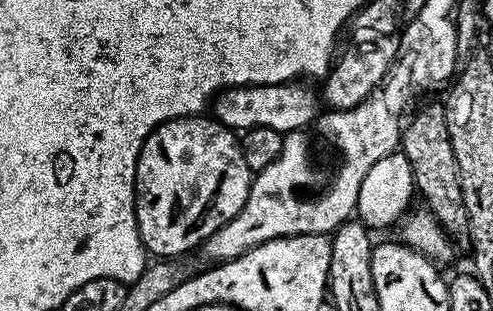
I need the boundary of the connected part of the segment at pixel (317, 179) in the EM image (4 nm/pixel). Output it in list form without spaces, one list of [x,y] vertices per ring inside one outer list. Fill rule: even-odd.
[[[387,76],[367,98],[355,104],[355,108],[330,109],[328,112],[318,113],[308,128],[289,131],[283,140],[283,152],[279,152],[279,160],[256,171],[255,177],[250,181],[247,204],[243,204],[239,216],[223,224],[223,228],[219,228],[206,242],[201,243],[200,253],[205,253],[210,258],[210,263],[220,264],[230,262],[231,259],[246,254],[251,248],[276,238],[290,238],[300,234],[332,235],[338,226],[350,221],[352,214],[349,213],[357,206],[357,197],[361,194],[365,177],[374,173],[377,162],[383,160],[383,156],[394,153],[400,147],[403,129],[401,114],[422,94],[419,88],[399,84]]]

